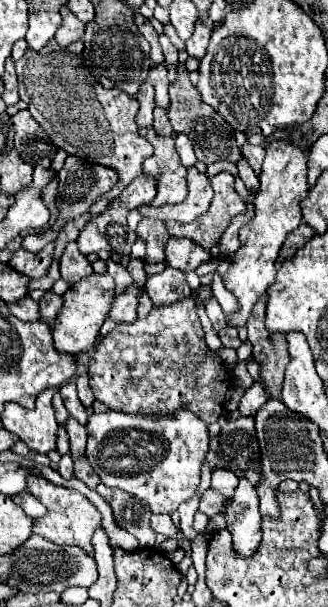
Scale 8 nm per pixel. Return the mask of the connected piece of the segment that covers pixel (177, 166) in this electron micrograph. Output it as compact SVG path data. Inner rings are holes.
M154 129L138 131L154 147L154 155L144 161L144 173L156 179L156 197L150 205L174 205L186 199L186 169L174 149L174 137L160 137Z

